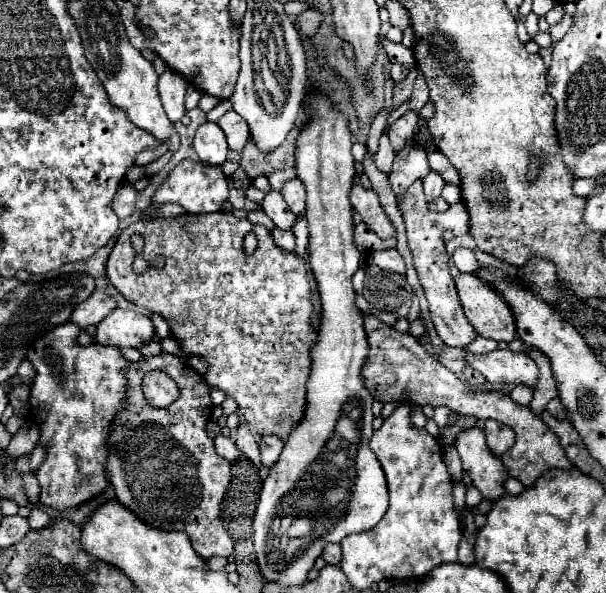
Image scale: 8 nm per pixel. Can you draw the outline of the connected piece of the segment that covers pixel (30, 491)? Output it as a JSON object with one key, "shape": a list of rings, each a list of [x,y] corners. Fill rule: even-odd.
{"shape":[[[24,473],[22,479],[24,479],[24,491],[28,497],[28,503],[36,505],[38,497],[40,497],[40,487],[38,487],[38,481],[34,479],[34,473]]]}

